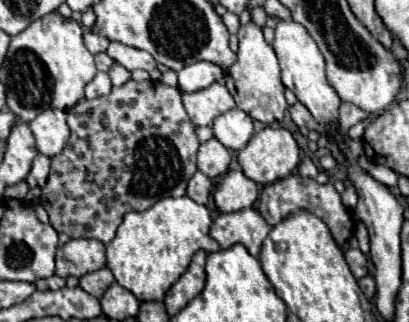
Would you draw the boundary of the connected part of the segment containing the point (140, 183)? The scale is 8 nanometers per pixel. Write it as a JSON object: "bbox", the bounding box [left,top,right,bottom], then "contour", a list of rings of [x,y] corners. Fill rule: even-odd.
{"bbox":[41,80,199,244],"contour":[[[129,80],[107,96],[77,102],[67,122],[71,138],[63,152],[51,158],[51,178],[41,194],[41,206],[47,210],[49,222],[57,232],[65,232],[69,238],[95,238],[107,244],[115,238],[117,226],[127,212],[147,210],[165,196],[185,196],[187,182],[197,172],[195,156],[199,140],[183,108],[179,88],[153,80]]]}

